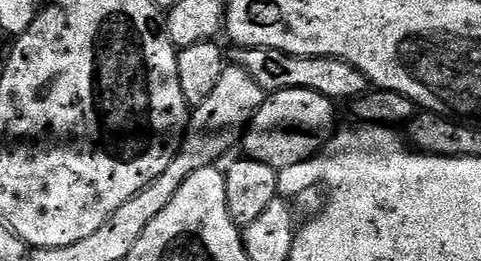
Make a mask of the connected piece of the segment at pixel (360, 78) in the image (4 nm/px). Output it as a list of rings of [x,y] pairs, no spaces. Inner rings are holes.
[[[246,48],[237,53],[234,56],[235,63],[243,66],[254,82],[258,82],[258,86],[262,86],[268,94],[301,88],[314,90],[333,102],[351,102],[370,88],[368,79],[358,69],[333,56],[295,56],[269,48]]]

